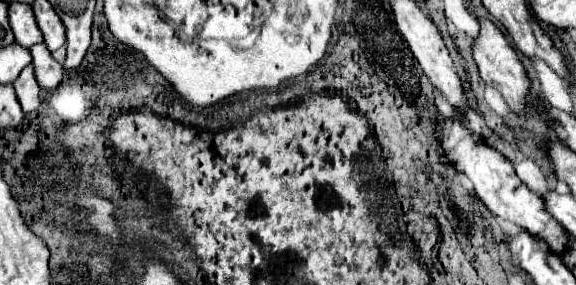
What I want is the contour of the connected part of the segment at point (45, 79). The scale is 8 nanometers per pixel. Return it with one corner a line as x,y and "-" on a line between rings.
34,45
30,47
32,53
32,65
36,71
36,79
42,89
54,89
64,75
64,65
58,63
50,51
46,51
46,45

